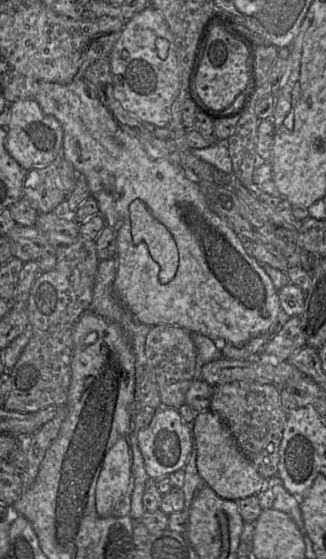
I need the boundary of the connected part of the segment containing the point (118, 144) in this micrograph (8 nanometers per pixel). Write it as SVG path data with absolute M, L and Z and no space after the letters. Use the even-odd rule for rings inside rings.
M84 78L74 79L69 84L42 82L39 85L34 99L40 105L44 113L54 116L60 122L63 129L63 145L61 157L70 162L74 166L76 171L82 173L86 177L91 196L96 199L100 214L104 217L106 225L111 227L116 232L117 271L113 283L113 290L115 295L131 311L132 315L137 321L150 327L158 325L168 325L182 328L189 333L202 334L215 342L229 343L234 346L241 346L252 338L257 337L261 334L276 332L278 327L284 324L288 317L281 309L279 296L273 286L271 279L264 271L260 263L246 252L242 244L242 239L222 218L211 211L200 189L199 183L190 179L180 166L172 163L168 159L164 157L154 158L153 156L151 156L137 138L131 136L123 130L119 122L114 117L113 113L101 101L96 89L90 83L88 83ZM135 199L140 199L146 204L152 215L170 231L175 240L178 251L178 266L174 277L166 284L162 284L159 280L158 275L160 267L152 259L147 245L144 242L141 242L137 245L133 244L131 236L129 205Z

